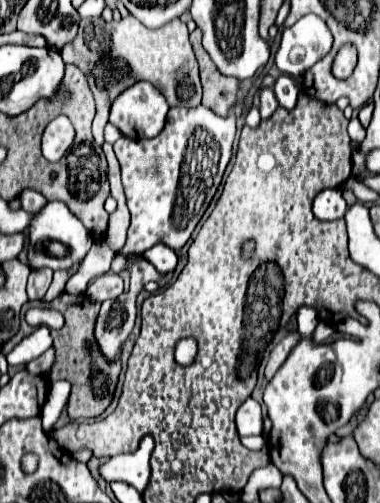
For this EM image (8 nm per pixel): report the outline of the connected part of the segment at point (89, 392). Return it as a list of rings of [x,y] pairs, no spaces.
[[[67,293],[59,295],[55,301],[51,301],[51,307],[61,311],[65,315],[65,324],[59,331],[51,331],[53,335],[53,347],[55,347],[55,363],[51,367],[53,379],[67,379],[71,383],[71,395],[67,401],[67,415],[71,421],[77,419],[93,419],[99,417],[107,405],[111,403],[115,383],[121,371],[121,363],[109,363],[99,357],[99,351],[95,349],[93,339],[93,327],[95,317],[99,313],[101,303],[91,301],[87,295],[71,297]]]

